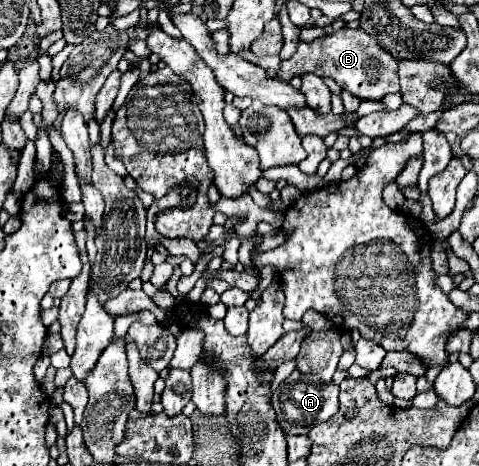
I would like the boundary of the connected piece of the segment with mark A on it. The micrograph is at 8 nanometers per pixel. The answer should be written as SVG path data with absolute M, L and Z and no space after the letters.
M293 372L273 392L273 408L285 434L307 434L315 424L321 424L335 414L335 410L339 408L339 386L335 382L325 384L315 374L309 376Z

